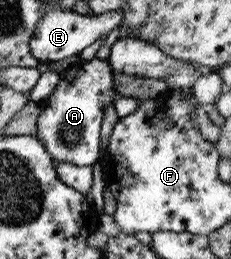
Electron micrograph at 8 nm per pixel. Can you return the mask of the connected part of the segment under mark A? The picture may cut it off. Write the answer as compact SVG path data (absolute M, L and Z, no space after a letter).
M93 58L91 61L81 61L66 67L57 74L59 78L49 98L40 104L34 136L55 161L71 163L78 167L91 166L99 161L101 156L98 139L100 139L102 106L112 104L118 98L113 93L108 62Z

